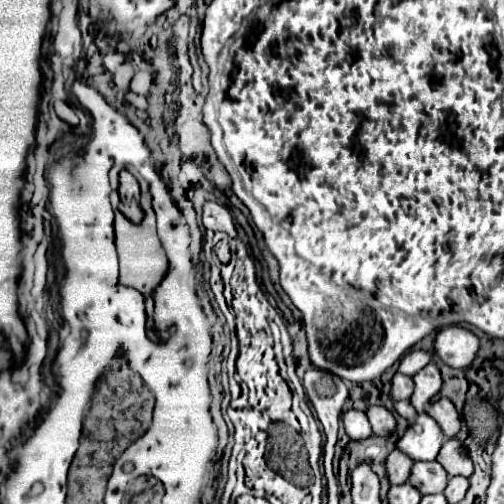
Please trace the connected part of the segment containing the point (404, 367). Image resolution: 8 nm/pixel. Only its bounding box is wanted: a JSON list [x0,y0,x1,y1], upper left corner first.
[398,350,432,376]

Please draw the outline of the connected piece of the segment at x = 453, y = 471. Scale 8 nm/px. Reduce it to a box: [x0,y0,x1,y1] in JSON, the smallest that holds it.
[436,440,472,478]

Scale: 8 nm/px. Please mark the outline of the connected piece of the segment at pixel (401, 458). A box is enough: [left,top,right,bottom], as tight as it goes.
[386,450,412,484]

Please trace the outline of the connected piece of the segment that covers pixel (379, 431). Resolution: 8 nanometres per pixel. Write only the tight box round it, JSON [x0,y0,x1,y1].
[366,406,396,436]

